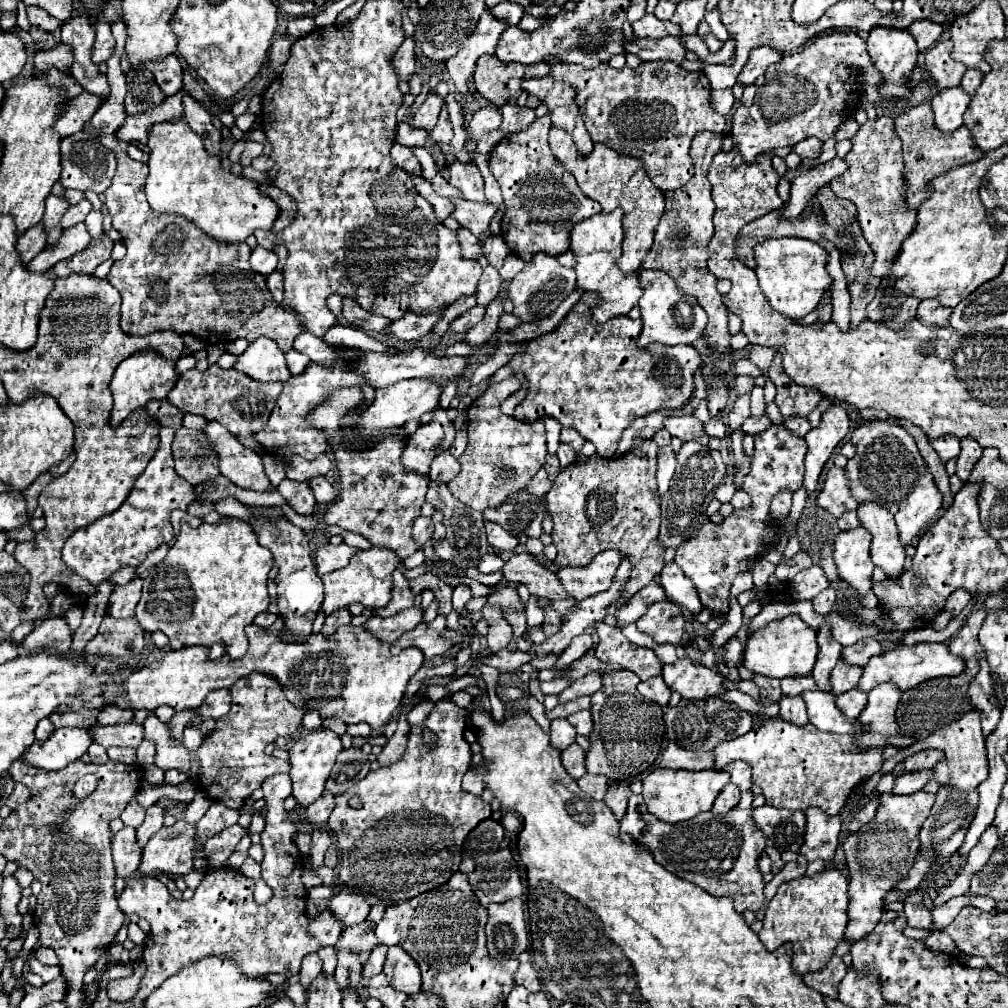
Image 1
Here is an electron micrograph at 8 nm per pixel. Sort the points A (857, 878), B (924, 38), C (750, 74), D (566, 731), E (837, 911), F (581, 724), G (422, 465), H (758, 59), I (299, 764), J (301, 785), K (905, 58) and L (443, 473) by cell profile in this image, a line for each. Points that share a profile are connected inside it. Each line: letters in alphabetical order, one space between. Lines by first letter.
A
B
C H
D
E
F
G
I J
K
L

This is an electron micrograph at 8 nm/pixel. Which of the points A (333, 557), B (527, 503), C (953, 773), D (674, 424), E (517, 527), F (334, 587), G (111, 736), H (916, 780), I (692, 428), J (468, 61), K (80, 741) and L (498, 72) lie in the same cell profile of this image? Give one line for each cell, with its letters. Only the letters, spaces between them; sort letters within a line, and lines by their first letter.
A
B E
C
D I
F
G
H
J
K
L

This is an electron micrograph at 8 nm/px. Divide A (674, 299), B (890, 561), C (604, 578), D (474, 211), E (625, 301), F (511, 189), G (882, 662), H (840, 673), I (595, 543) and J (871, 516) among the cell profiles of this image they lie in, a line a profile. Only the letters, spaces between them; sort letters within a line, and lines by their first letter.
A
B J
C
D
E
F
G
H
I

